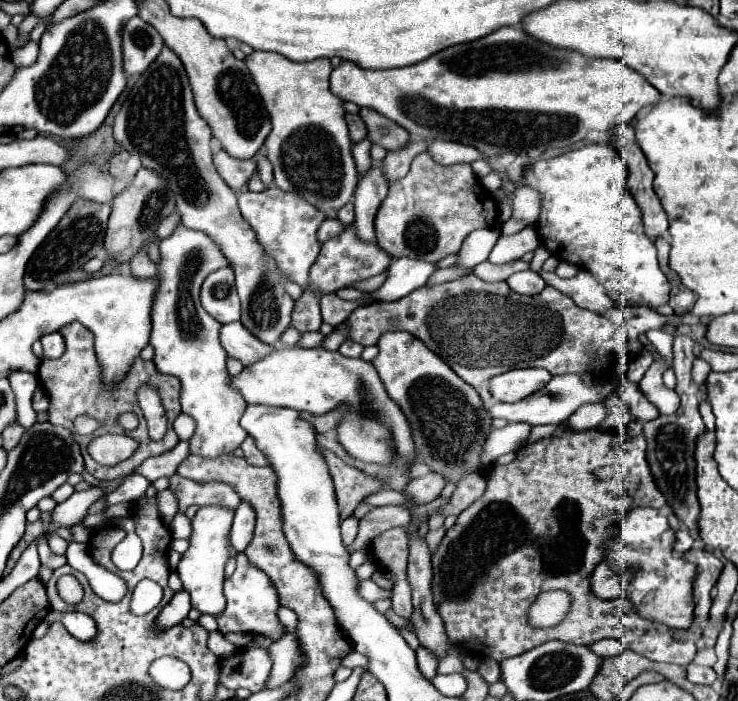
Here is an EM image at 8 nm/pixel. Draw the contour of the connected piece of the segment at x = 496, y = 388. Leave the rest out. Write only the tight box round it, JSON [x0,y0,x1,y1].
[490,368,552,402]

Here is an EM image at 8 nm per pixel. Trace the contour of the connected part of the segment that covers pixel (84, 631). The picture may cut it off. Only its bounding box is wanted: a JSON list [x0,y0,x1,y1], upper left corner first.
[46,612,96,642]

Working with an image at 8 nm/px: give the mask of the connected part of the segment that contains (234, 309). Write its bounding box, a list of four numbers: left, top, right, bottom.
[200,268,240,324]

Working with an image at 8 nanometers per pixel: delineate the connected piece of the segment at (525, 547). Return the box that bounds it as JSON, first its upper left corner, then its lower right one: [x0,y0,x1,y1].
[432,430,722,666]

